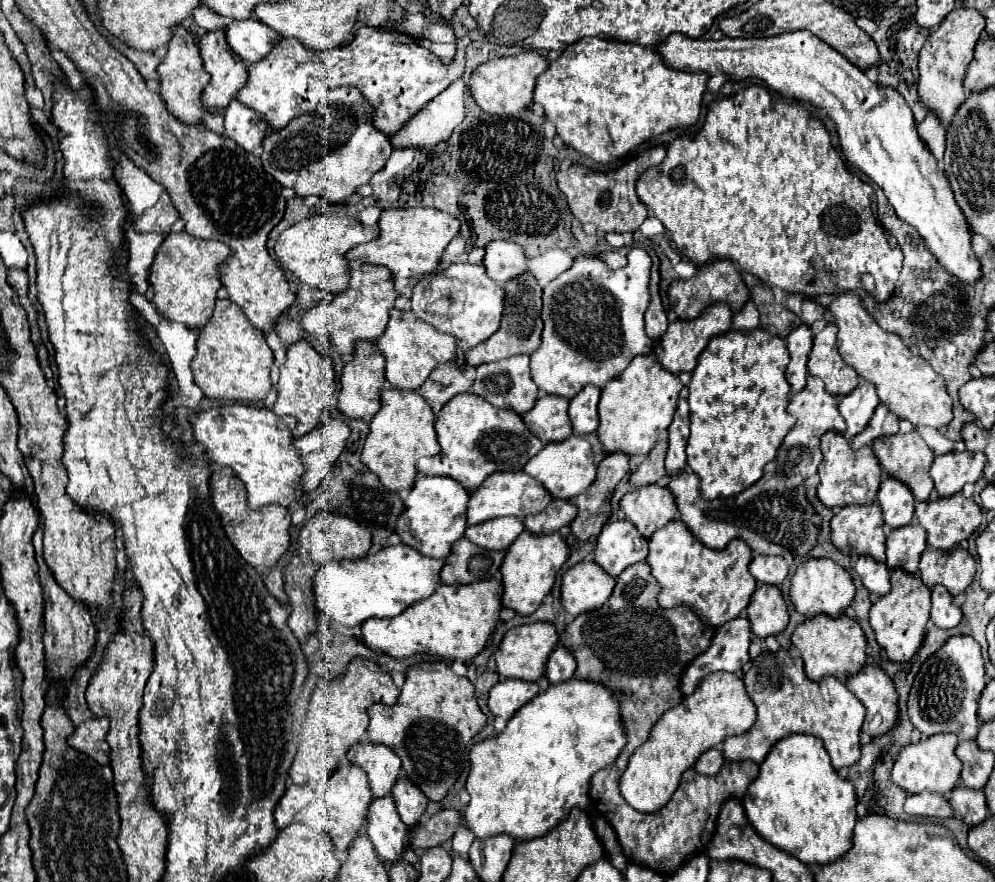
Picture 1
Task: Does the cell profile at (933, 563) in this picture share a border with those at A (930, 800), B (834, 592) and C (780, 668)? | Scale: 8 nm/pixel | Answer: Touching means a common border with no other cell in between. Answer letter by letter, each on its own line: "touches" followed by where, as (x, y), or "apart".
A: apart
B: apart
C: apart

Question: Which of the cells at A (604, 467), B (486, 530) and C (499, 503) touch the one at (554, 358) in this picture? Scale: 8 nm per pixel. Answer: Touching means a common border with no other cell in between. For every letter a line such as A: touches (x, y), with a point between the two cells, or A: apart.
A: apart
B: apart
C: apart

